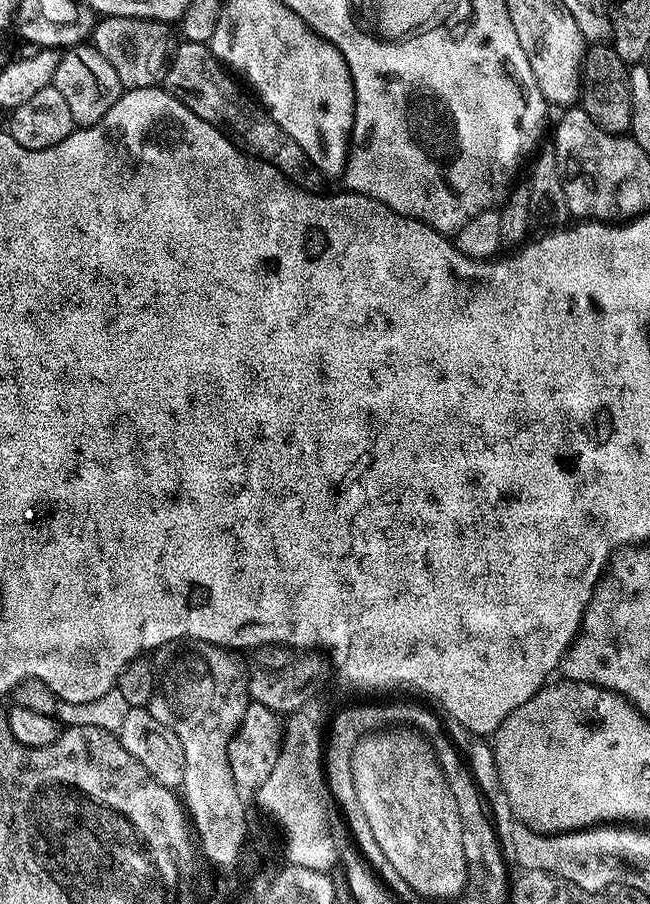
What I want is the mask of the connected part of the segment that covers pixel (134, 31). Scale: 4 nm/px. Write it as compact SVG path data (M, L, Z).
M105 16L95 21L90 35L90 44L91 47L98 50L98 54L102 54L102 58L106 58L106 62L110 62L110 66L114 66L114 71L118 73L118 78L120 79L121 85L123 85L125 89L155 88L161 83L161 81L163 81L164 70L167 68L170 59L170 47L168 48L168 28L169 25L167 23L159 20L143 20L142 18L134 18L133 16Z

